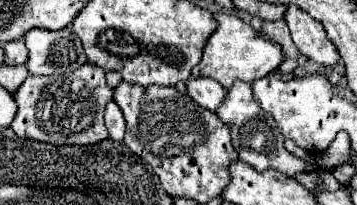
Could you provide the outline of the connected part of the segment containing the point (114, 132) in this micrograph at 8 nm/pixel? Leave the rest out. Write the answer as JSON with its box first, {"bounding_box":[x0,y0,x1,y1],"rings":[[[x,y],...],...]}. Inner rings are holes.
{"bounding_box":[105,100,125,140],"rings":[[[113,100],[105,108],[105,126],[107,126],[109,136],[113,140],[123,140],[123,136],[125,136],[125,118],[123,118],[121,108]]]}

